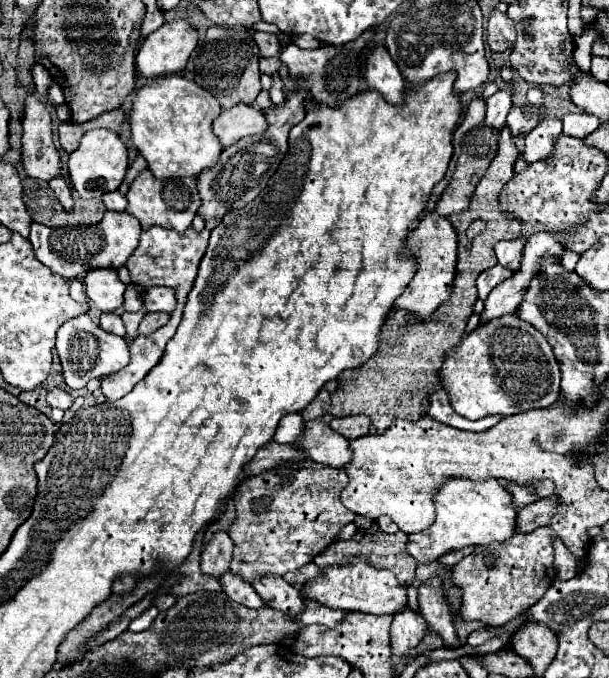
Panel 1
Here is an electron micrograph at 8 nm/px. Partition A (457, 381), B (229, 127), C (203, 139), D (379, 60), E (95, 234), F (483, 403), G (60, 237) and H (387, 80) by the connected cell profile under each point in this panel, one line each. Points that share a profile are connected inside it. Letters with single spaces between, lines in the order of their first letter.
A F
B
C
D H
E G

